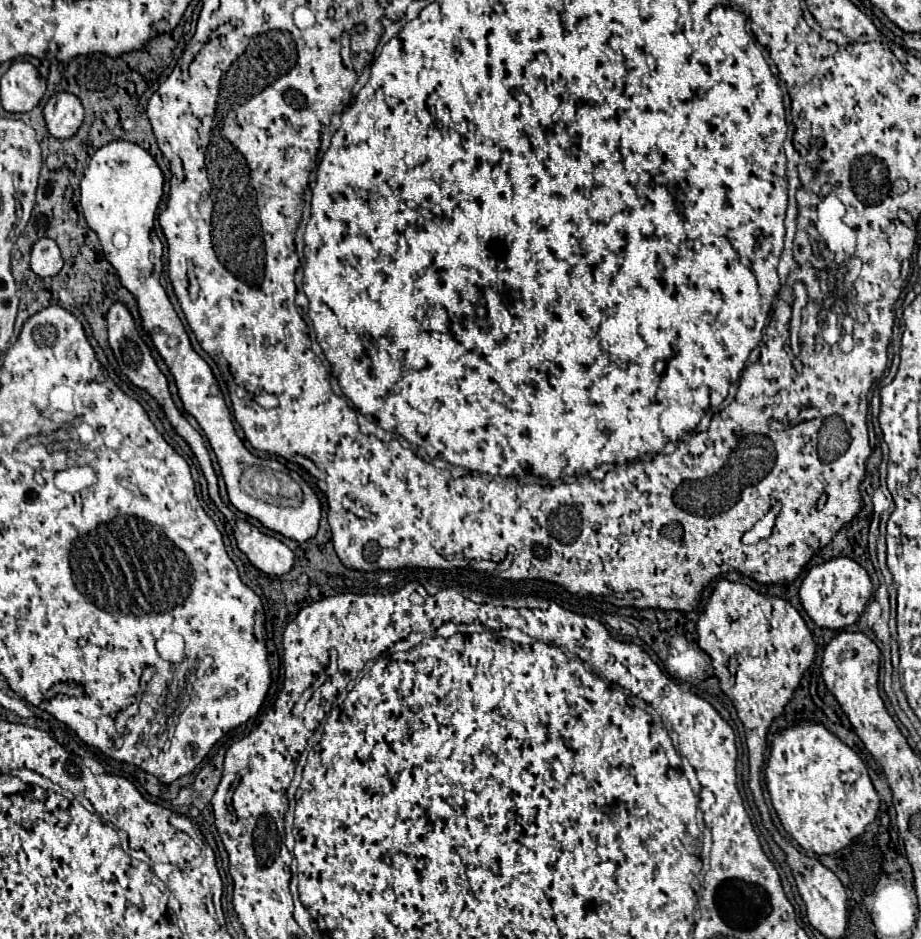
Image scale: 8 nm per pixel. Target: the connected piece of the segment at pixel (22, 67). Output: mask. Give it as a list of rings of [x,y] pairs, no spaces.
[[[13,62],[1,76],[1,106],[7,112],[29,112],[45,94],[45,78],[29,62]]]

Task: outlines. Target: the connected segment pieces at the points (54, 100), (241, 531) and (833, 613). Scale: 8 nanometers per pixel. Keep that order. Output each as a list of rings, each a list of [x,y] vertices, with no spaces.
[[[59,92],[49,98],[43,108],[49,134],[55,138],[71,138],[83,122],[83,104],[75,94]]]
[[[239,522],[233,524],[233,532],[237,538],[239,550],[245,552],[251,564],[261,572],[271,576],[281,576],[293,568],[295,564],[293,552],[275,536],[263,534],[255,526],[239,528]]]
[[[839,556],[829,562],[813,566],[807,576],[801,582],[799,588],[799,598],[809,614],[809,618],[821,626],[821,628],[831,628],[831,630],[843,630],[859,620],[863,614],[869,598],[871,598],[871,578],[863,566],[859,566],[855,560]]]

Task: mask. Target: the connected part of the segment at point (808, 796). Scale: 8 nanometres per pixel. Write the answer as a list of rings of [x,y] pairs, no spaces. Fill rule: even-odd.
[[[797,724],[773,738],[767,788],[785,830],[815,854],[833,854],[861,836],[879,810],[865,762],[821,724]]]

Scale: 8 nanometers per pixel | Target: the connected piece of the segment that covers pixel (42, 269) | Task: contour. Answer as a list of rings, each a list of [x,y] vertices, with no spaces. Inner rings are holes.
[[[39,238],[31,250],[31,270],[37,276],[45,278],[45,276],[55,276],[61,268],[63,268],[63,258],[55,240]]]

